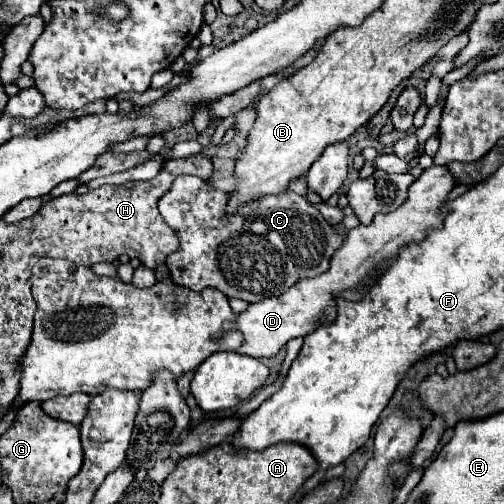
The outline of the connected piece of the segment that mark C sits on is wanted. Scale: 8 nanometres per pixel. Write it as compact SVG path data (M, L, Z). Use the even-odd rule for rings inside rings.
M180 174L176 176L170 192L166 192L166 196L162 196L162 200L158 202L164 222L176 232L180 240L178 250L166 258L166 266L174 284L190 288L194 292L210 286L224 292L228 298L260 302L264 298L280 296L298 280L314 278L330 268L332 254L340 248L342 238L338 236L338 228L330 226L322 218L322 214L306 202L304 196L292 190L260 196L238 208L234 214L224 212L228 198L228 192L212 188L208 180Z

